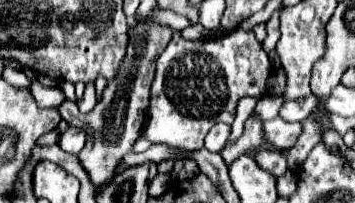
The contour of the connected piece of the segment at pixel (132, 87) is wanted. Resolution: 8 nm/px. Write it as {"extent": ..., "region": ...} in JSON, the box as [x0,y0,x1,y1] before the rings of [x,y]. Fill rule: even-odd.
{"extent":[58,23,172,187],"region":[[[134,23],[130,27],[130,43],[128,43],[128,53],[122,61],[120,73],[108,83],[104,89],[102,101],[86,115],[82,115],[76,107],[74,101],[64,101],[58,111],[68,121],[72,127],[82,127],[90,131],[86,147],[78,153],[78,159],[82,161],[84,169],[88,171],[92,183],[98,187],[112,179],[116,175],[116,169],[122,161],[122,157],[134,147],[142,133],[142,125],[146,121],[146,107],[150,99],[150,83],[154,79],[154,69],[156,69],[156,59],[160,51],[168,45],[172,37],[172,29],[168,27],[158,27],[156,23]]]}

